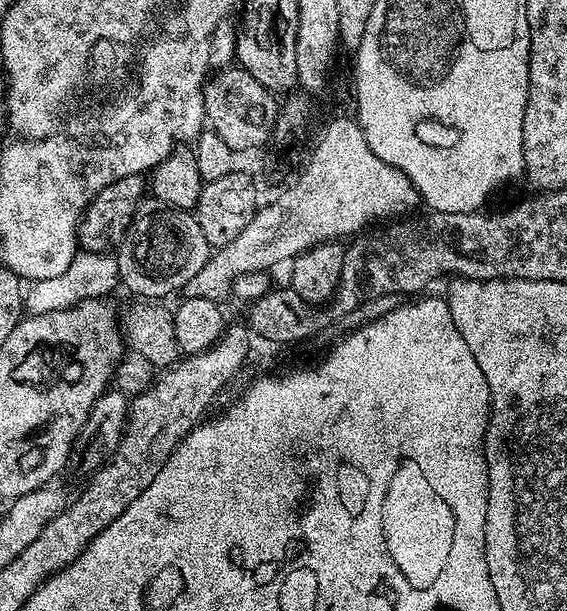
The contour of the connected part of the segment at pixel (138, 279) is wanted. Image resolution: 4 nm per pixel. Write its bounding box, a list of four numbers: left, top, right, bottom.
[116,201,212,301]

